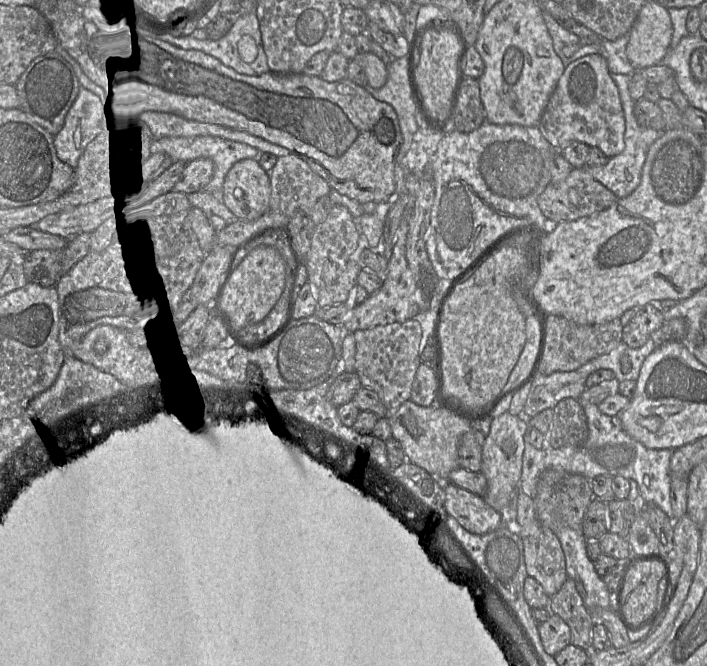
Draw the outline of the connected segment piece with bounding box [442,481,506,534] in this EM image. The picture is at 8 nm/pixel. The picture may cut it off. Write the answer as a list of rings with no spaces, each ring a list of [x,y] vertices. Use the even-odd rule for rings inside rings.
[[[449,481],[443,482],[443,505],[467,531],[485,534],[506,524],[506,518],[489,506],[482,496]]]

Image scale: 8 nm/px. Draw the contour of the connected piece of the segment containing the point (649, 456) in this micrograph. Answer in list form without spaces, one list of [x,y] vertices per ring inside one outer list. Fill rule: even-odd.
[[[583,404],[582,407],[589,430],[588,439],[582,447],[567,446],[555,449],[549,446],[537,449],[529,443],[528,432],[525,432],[520,491],[534,500],[540,476],[547,469],[562,469],[590,480],[599,475],[622,476],[637,482],[642,502],[659,507],[675,522],[670,499],[672,479],[669,470],[674,450],[646,448],[625,432],[619,416],[603,414],[595,404]]]

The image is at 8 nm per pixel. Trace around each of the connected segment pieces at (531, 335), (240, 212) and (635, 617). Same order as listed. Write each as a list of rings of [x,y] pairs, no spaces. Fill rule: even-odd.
[[[530,314],[525,318],[526,342],[519,359],[509,377],[501,398],[507,393],[512,394],[527,382],[537,363],[540,351],[540,334],[537,319]]]
[[[255,159],[240,160],[228,171],[223,183],[222,201],[237,219],[254,221],[268,210],[271,196],[268,173]]]
[[[655,559],[635,562],[627,573],[621,605],[627,621],[638,624],[651,617],[665,565]]]

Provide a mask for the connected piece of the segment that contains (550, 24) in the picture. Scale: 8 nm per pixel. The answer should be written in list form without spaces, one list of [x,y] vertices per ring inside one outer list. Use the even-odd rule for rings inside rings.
[[[543,12],[543,18],[564,67],[583,56],[600,53],[599,45],[582,44],[577,35],[562,27],[549,13]]]

